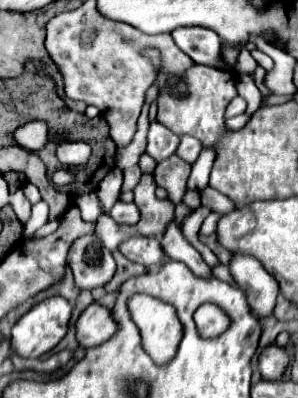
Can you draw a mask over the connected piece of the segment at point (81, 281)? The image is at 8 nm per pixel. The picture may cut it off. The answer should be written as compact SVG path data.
M96 231L76 239L72 251L68 253L68 267L72 269L74 281L80 289L102 287L116 273L116 261L98 239Z

